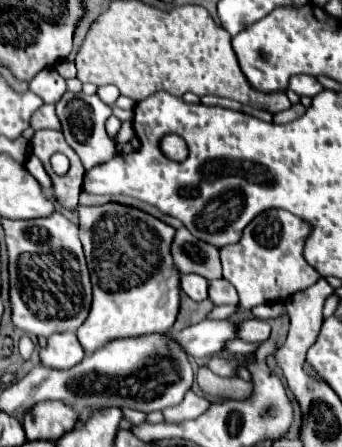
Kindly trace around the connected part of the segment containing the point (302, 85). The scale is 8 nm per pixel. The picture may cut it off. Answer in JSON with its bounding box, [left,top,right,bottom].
[290,75,324,97]

